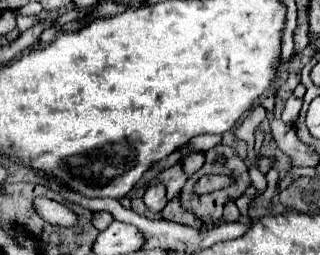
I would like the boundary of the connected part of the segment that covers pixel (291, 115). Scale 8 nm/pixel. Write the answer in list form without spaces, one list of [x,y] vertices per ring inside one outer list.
[[[290,96],[290,98],[288,98],[288,102],[286,102],[286,108],[284,108],[284,112],[282,112],[282,122],[292,124],[292,122],[298,118],[300,108],[302,108],[302,100],[298,100],[298,98]]]

